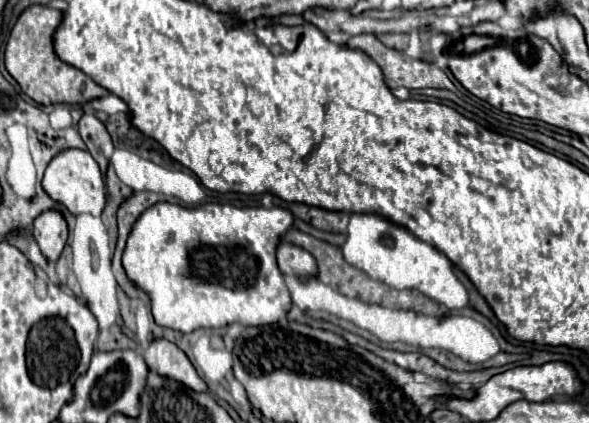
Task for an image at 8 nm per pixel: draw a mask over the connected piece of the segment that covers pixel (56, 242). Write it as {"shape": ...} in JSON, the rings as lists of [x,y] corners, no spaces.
{"shape":[[[47,210],[33,220],[33,238],[49,260],[57,260],[67,242],[67,222],[61,212]]]}

